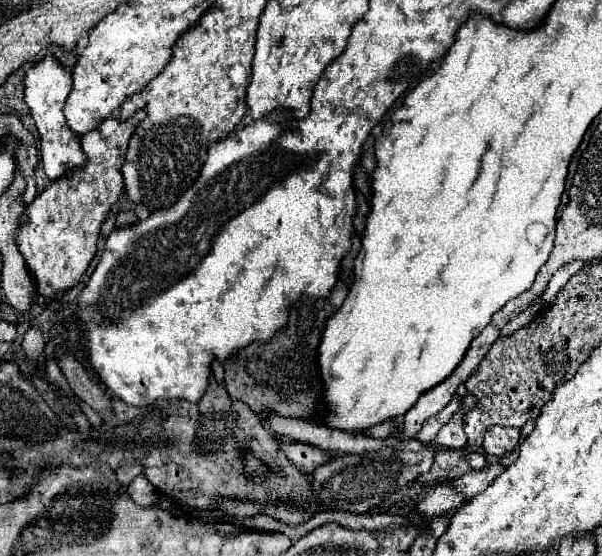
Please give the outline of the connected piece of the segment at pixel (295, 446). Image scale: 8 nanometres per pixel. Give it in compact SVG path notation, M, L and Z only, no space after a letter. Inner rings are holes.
M278 440L278 448L284 452L284 456L288 460L292 460L300 472L304 472L306 476L310 476L318 466L324 466L328 464L332 458L328 458L324 454L324 450L320 450L318 446L310 444L310 442L284 442L284 440Z

